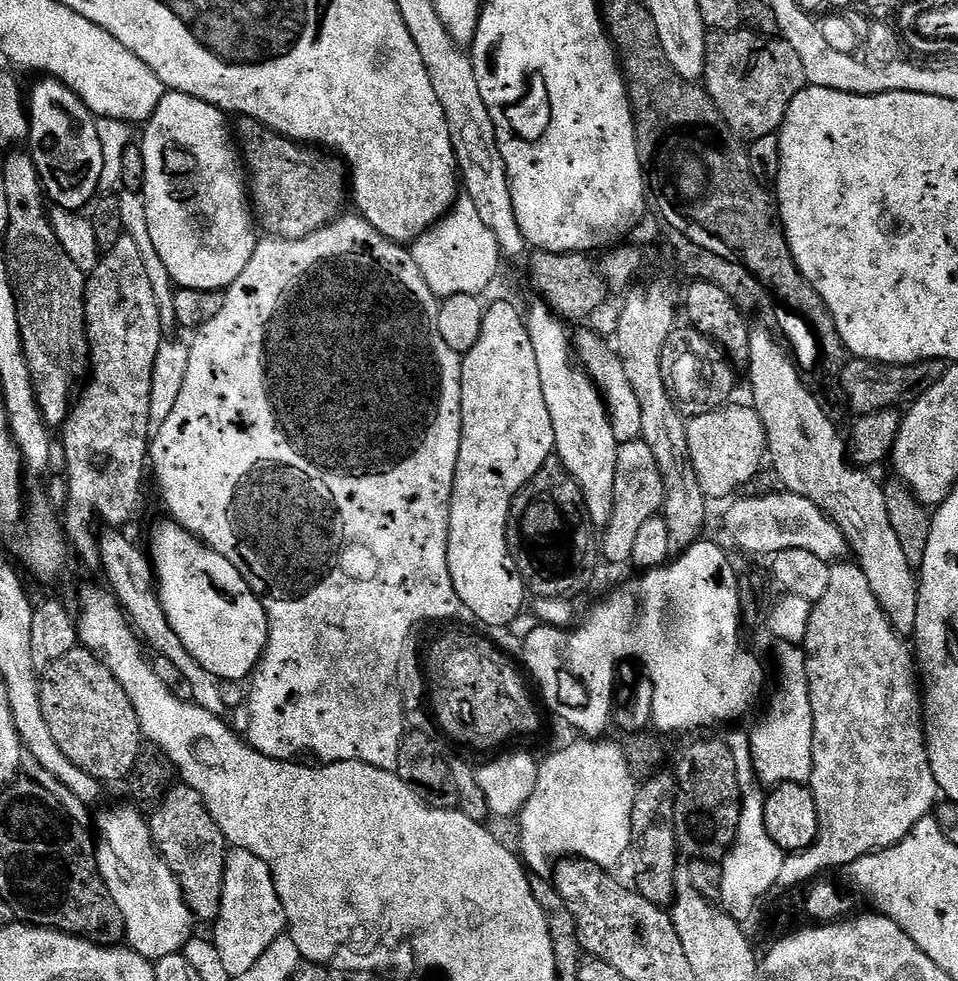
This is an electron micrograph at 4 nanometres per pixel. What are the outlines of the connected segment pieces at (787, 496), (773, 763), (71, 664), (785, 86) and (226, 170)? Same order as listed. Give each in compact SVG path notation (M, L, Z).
M787 490L779 491L769 496L733 499L724 516L724 528L729 538L742 551L757 552L766 558L784 550L806 550L827 562L843 561L850 549L838 525L821 508L814 506L814 502Z
M781 643L776 652L780 667L780 689L776 700L768 704L768 713L752 732L754 776L761 785L807 785L812 778L812 751L814 750L814 710L808 697L808 657L799 644Z
M77 646L70 650L68 659L54 662L39 677L40 701L42 714L46 714L46 726L50 726L50 734L54 734L54 742L58 742L58 750L74 762L86 774L95 780L120 780L131 777L132 769L142 755L142 733L138 714L126 698L122 686L112 677L110 670L100 660L93 656L89 648Z
M717 31L708 36L702 84L732 133L751 142L779 133L790 102L806 86L806 77L802 58L787 40L763 40L744 31Z
M168 90L165 91L164 97L158 102L154 114L146 122L145 128L148 129L144 132L144 140L142 139L144 161L146 162L146 178L142 189L144 205L146 206L146 222L150 222L150 235L153 238L155 248L158 249L158 258L162 258L166 270L171 274L173 285L179 286L181 289L193 288L196 291L213 294L219 293L219 288L220 291L228 289L236 281L238 274L242 274L242 270L246 270L258 243L258 235L256 236L258 224L254 219L253 205L250 203L250 188L246 183L246 168L242 163L241 153L234 147L233 133L232 136L228 133L228 120L229 117L219 108L210 106L190 94Z

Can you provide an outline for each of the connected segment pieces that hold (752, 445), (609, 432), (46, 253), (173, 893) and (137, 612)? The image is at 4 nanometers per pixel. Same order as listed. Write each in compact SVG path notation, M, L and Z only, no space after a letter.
M725 407L720 420L712 424L711 415L704 414L700 420L700 429L693 431L688 438L688 451L692 454L692 465L698 474L698 482L704 495L709 498L728 496L732 498L743 484L748 484L756 476L760 463L765 463L768 435L755 407Z
M535 303L529 306L528 312L526 308L526 323L530 342L534 342L538 374L556 435L555 455L564 471L581 488L583 508L592 523L604 526L614 510L615 470L619 456L612 418L600 389L592 383L592 377L572 365L572 352L568 349L569 325L547 304Z
M18 154L10 157L2 168L2 175L6 178L8 218L7 234L2 241L2 251L6 254L12 289L16 291L16 309L20 315L24 357L28 363L28 369L32 371L32 388L36 391L36 402L40 406L40 413L44 415L44 423L49 429L60 430L67 424L74 409L74 401L82 385L90 376L88 323L84 309L86 274L70 260L64 248L57 242L47 209L44 208L46 202L43 189L36 184L28 186L28 172L30 176L27 161L25 159L22 161Z
M116 808L97 818L100 840L98 836L95 841L96 865L120 911L127 947L155 962L185 951L192 936L194 917L184 901L178 878L152 845L149 821L132 808Z
M104 530L99 533L98 543L100 546L99 567L104 567L104 576L107 587L116 597L120 607L124 609L129 624L132 625L139 639L149 649L153 648L156 656L168 659L182 674L182 678L190 686L191 703L197 704L202 710L210 714L223 717L224 696L220 693L221 681L205 670L203 666L182 646L182 638L174 634L174 626L170 626L170 618L166 618L166 610L160 601L160 590L154 565L144 552L128 536L123 536L120 530Z

